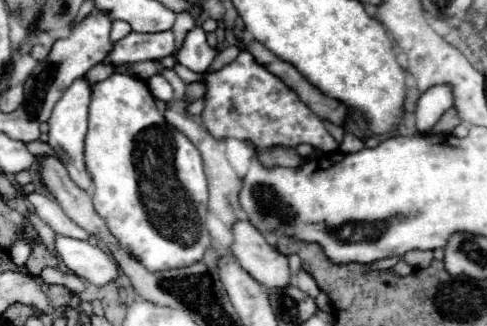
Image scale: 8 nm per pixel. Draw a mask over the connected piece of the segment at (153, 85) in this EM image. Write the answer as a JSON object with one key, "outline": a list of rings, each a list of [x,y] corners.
{"outline":[[[153,75],[147,83],[149,83],[149,89],[151,89],[155,99],[161,99],[161,101],[171,101],[173,99],[173,89],[167,83],[167,79],[163,79],[161,75]]]}

